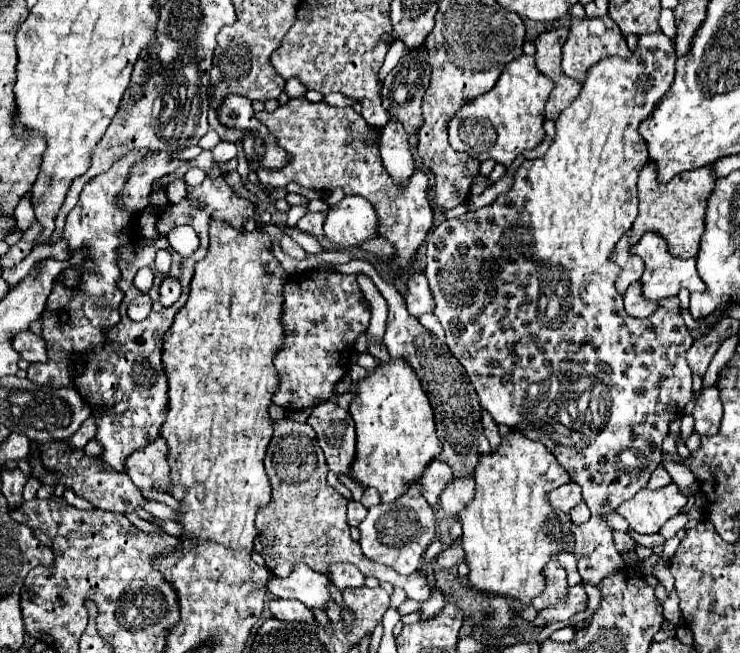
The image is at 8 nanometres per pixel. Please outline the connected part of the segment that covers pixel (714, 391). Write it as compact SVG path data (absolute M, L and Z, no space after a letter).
M716 385L702 387L702 393L696 399L692 417L696 421L694 429L700 435L716 435L716 431L720 429L720 419L722 419L722 401L720 401L720 391Z

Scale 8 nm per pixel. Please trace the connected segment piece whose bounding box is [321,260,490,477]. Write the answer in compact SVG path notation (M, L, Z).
M353 260L350 263L335 266L324 264L321 269L329 269L330 267L334 267L343 274L363 272L376 283L382 297L388 303L386 333L384 333L382 341L388 347L390 357L404 359L406 363L410 363L410 367L416 371L422 387L426 389L426 395L428 395L430 405L434 409L438 437L442 441L442 451L438 453L438 459L448 463L454 469L456 477L462 477L464 473L472 473L476 463L480 461L480 455L490 451L490 445L484 437L484 427L482 427L482 419L480 419L480 401L478 401L478 395L476 395L468 375L464 373L464 367L458 363L456 357L452 357L446 343L442 343L434 333L426 331L416 317L410 317L400 291L394 285L386 283L369 262Z

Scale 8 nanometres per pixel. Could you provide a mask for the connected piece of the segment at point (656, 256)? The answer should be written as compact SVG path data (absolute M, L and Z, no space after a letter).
M646 233L642 239L632 247L632 255L638 255L644 261L644 275L640 279L642 283L642 295L650 301L658 301L664 297L678 295L680 289L688 289L690 293L694 291L704 291L706 285L698 277L696 271L696 259L678 259L668 253L666 241L658 233Z

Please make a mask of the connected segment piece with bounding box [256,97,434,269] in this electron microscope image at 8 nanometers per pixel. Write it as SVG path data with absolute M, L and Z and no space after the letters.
M296 97L286 105L280 105L274 113L264 111L256 117L270 129L270 133L274 133L278 145L292 155L292 163L288 163L284 169L262 169L258 173L258 179L264 185L286 187L290 181L296 181L298 185L314 191L332 191L336 187L342 187L346 195L362 195L376 209L378 235L396 247L396 259L390 261L390 265L398 269L410 267L412 255L422 245L434 221L426 195L426 173L414 171L408 189L400 189L392 177L386 175L386 169L380 161L378 143L372 147L364 145L364 139L368 137L368 125L364 117L358 115L352 107L336 109L326 103L310 103L306 97Z

